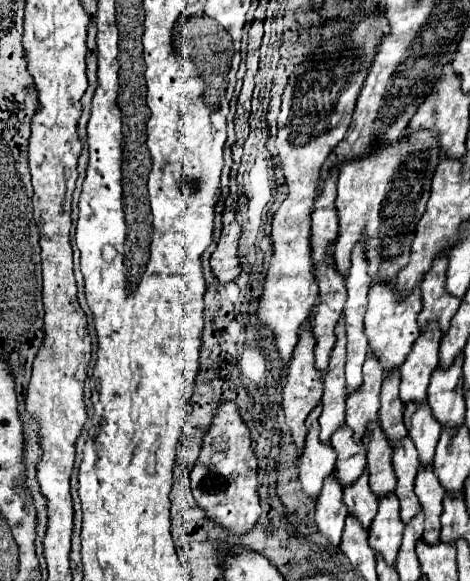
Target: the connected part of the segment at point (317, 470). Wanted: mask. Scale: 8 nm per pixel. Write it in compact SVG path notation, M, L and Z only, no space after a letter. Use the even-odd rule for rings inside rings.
M321 404L309 414L305 422L309 432L305 450L299 458L299 484L301 490L313 500L319 496L327 476L333 474L333 458L337 458L337 454L333 454L333 448L329 444L319 442L319 426L317 426L319 414L321 414Z

